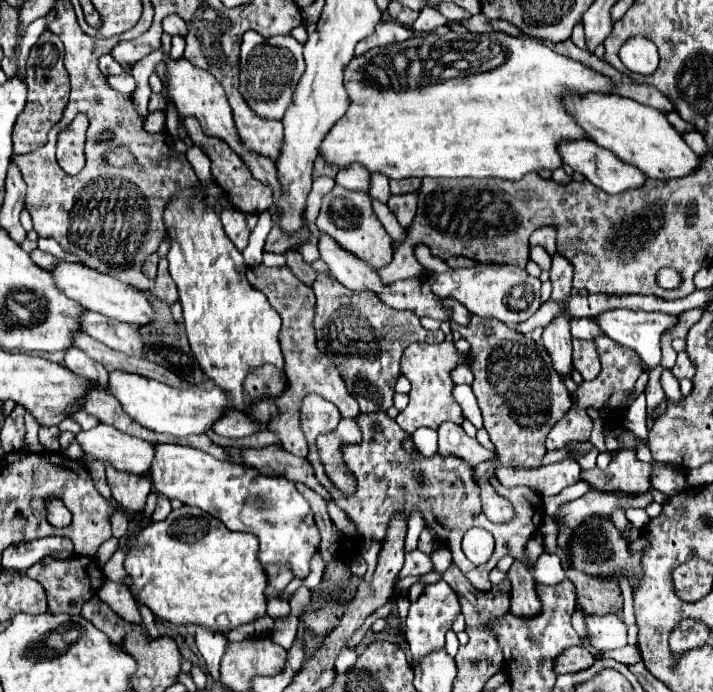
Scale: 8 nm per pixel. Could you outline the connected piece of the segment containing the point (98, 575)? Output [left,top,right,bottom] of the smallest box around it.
[25,555,105,615]

